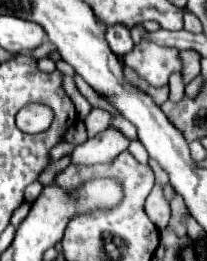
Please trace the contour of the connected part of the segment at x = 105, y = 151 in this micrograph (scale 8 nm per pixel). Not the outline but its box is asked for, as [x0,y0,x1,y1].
[72,128,130,164]

